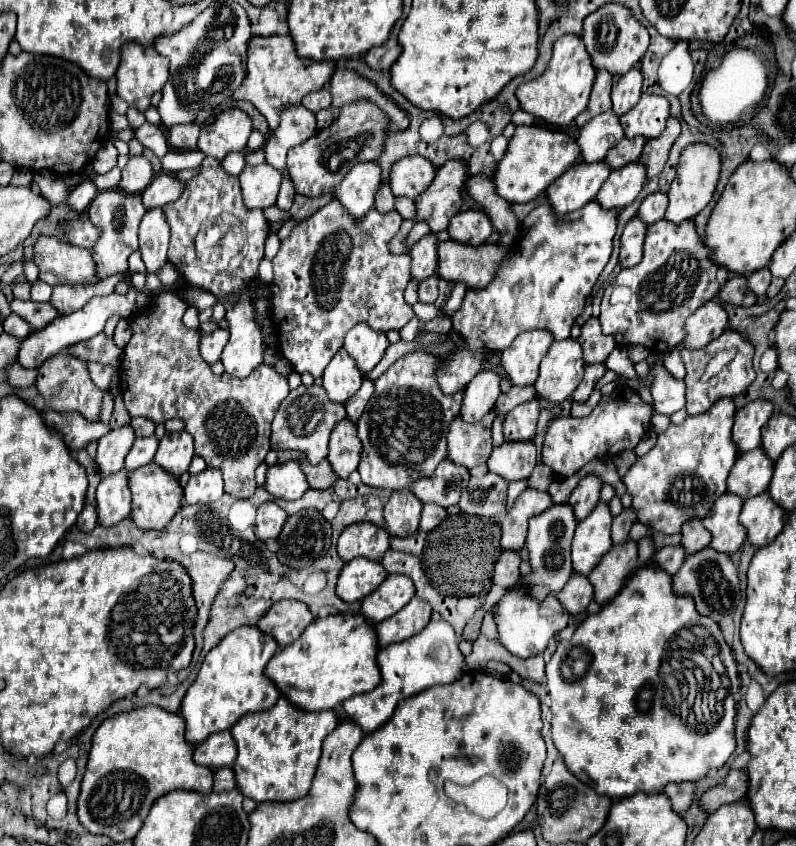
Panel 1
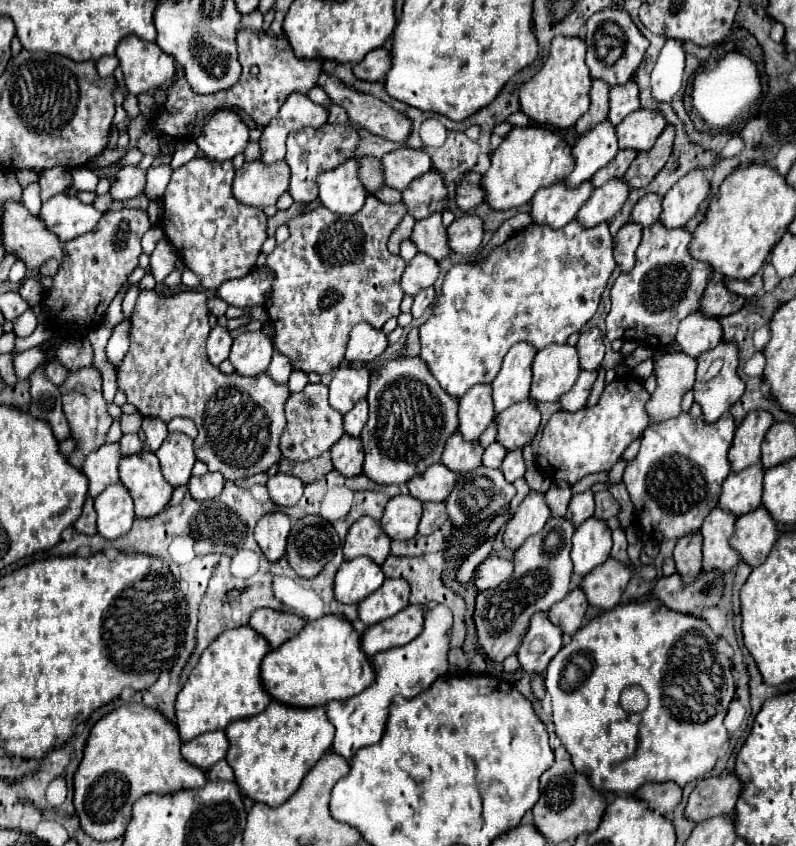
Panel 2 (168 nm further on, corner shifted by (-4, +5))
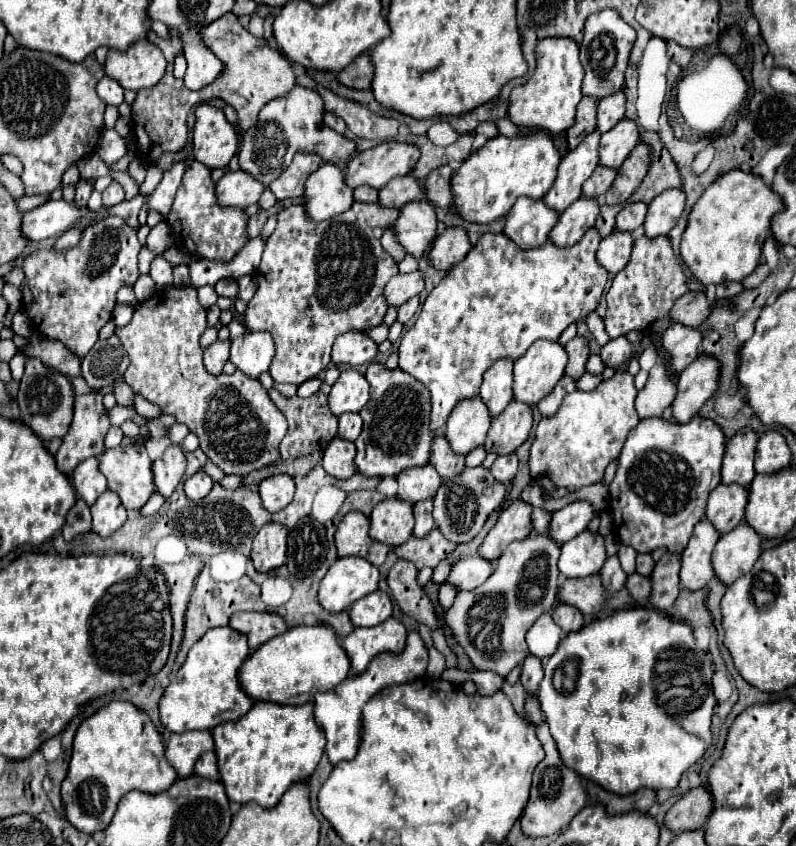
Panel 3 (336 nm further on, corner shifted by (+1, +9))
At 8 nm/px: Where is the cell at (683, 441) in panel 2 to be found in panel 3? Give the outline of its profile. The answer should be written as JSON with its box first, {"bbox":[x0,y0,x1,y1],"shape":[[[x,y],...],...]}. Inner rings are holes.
{"bbox":[611,415,725,553],"shape":[[[695,415],[689,423],[671,423],[663,417],[641,419],[639,425],[629,433],[625,447],[619,455],[619,469],[611,483],[611,515],[615,523],[617,539],[623,545],[635,547],[637,553],[653,551],[665,547],[673,553],[681,553],[689,539],[697,521],[705,517],[705,503],[709,493],[721,483],[721,459],[725,449],[725,435],[721,427],[701,415]]]}

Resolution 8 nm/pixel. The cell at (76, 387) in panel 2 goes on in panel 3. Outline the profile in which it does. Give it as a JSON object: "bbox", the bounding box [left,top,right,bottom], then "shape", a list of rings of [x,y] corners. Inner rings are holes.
{"bbox":[55,391,109,475],"shape":[[[91,391],[87,395],[75,395],[75,403],[73,403],[73,421],[69,425],[67,435],[63,437],[63,443],[55,455],[57,459],[57,467],[65,473],[71,475],[73,469],[87,457],[93,455],[101,455],[103,453],[103,439],[105,439],[105,431],[109,431],[109,419],[107,419],[107,409],[101,403],[101,395],[97,391]]]}

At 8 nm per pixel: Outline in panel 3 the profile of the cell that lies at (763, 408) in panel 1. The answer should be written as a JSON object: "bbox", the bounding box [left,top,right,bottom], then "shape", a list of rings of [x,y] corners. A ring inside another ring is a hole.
{"bbox":[721,427,759,485],"shape":[[[751,427],[739,429],[725,447],[723,457],[723,469],[721,469],[721,483],[739,483],[749,485],[755,477],[753,471],[753,455],[755,455],[755,443],[759,435]]]}

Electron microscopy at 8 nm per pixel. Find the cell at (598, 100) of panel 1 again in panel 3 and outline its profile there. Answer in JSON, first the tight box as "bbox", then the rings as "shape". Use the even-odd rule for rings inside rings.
{"bbox":[567,95,597,149],"shape":[[[585,95],[581,99],[581,103],[577,105],[575,125],[567,131],[569,149],[575,149],[581,143],[581,139],[585,139],[585,135],[595,129],[595,115],[597,115],[597,101],[593,101],[589,95]]]}

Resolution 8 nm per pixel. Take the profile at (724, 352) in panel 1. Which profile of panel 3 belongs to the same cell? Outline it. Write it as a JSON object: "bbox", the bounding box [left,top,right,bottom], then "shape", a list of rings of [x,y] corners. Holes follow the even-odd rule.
{"bbox":[673,355,721,423],"shape":[[[699,355],[677,381],[677,397],[673,401],[673,417],[687,423],[699,409],[719,391],[721,363],[713,355]]]}

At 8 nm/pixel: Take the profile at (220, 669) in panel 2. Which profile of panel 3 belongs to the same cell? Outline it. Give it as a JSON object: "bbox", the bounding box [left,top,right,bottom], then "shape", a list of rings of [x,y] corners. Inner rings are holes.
{"bbox":[159,627,253,733],"shape":[[[231,627],[209,629],[189,651],[183,667],[177,671],[175,681],[165,689],[159,713],[163,725],[171,733],[185,733],[191,729],[211,731],[213,727],[235,721],[253,707],[253,699],[245,695],[239,685],[239,667],[249,657],[249,645],[245,635],[231,631]]]}

